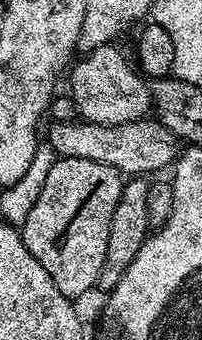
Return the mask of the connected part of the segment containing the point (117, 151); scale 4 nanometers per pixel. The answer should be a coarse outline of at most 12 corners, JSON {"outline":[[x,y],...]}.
{"outline":[[157,118],[49,126],[59,157],[130,178],[169,169],[178,137]]}

